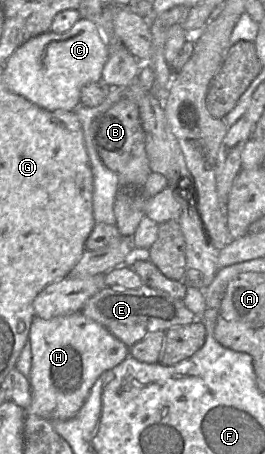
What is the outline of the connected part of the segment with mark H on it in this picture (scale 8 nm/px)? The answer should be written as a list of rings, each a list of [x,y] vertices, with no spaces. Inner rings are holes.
[[[81,312],[50,320],[35,317],[28,340],[32,351],[29,376],[32,401],[26,413],[48,421],[63,421],[74,417],[82,408],[99,376],[130,355],[128,346]]]

